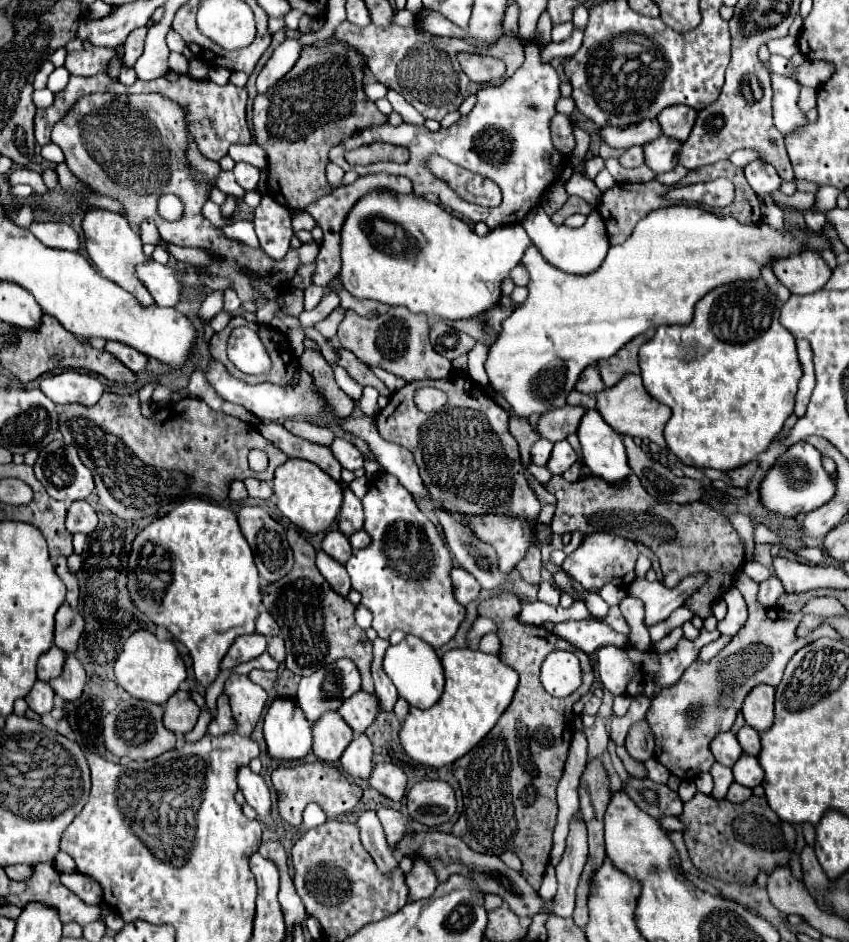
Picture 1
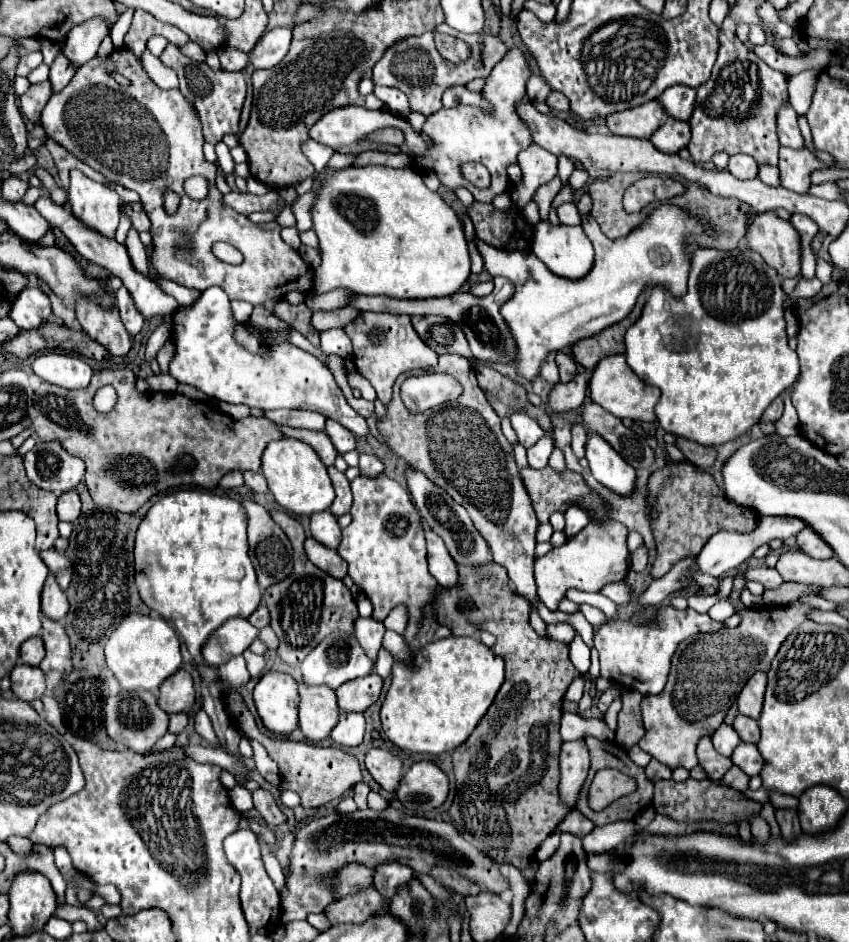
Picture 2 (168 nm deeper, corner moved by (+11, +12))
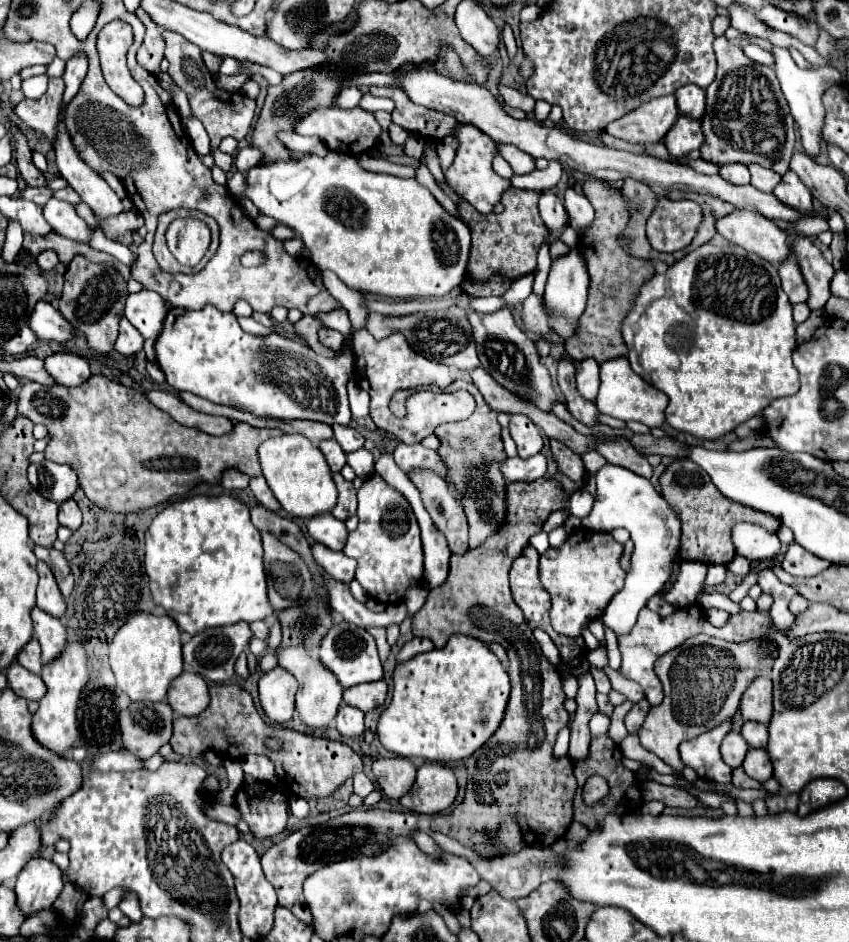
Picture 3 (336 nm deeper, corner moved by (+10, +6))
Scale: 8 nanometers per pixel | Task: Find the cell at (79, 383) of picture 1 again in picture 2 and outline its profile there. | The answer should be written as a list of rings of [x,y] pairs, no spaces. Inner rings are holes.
[[[56,352],[38,356],[32,364],[32,370],[44,382],[66,390],[86,388],[92,378],[92,368],[84,360],[80,360],[78,356]]]

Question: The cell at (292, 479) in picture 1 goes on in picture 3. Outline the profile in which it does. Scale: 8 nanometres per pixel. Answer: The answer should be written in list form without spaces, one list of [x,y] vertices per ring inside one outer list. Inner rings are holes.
[[[283,434],[279,438],[265,440],[259,446],[259,462],[271,492],[289,516],[311,518],[333,510],[337,502],[337,488],[327,460],[323,458],[321,450],[301,434]]]

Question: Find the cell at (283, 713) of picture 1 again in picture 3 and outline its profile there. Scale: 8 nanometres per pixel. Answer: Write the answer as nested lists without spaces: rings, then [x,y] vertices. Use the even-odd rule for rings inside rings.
[[[281,666],[265,672],[259,680],[259,700],[265,714],[277,722],[289,722],[295,712],[297,680]]]

